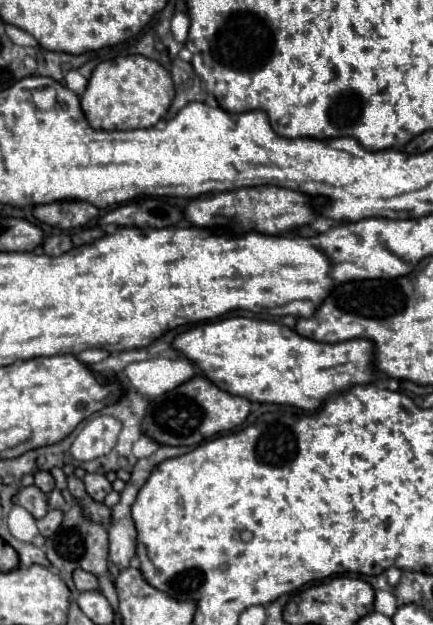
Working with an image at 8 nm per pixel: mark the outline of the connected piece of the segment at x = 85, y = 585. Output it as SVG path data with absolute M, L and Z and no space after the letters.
M74 570L72 580L78 590L98 590L98 578L86 570Z

